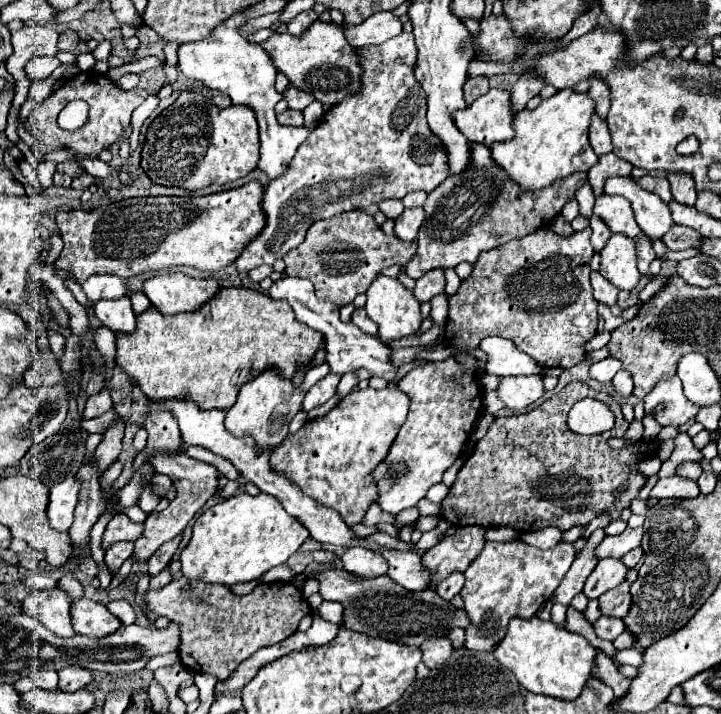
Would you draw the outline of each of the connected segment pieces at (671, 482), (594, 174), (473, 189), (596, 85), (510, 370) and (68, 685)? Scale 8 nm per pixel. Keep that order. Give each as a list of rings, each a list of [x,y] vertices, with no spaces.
[[[673,475],[673,477],[659,479],[651,495],[659,499],[695,499],[699,495],[699,487],[695,481]]]
[[[607,153],[607,155],[599,157],[597,165],[589,171],[589,183],[591,183],[593,195],[603,195],[605,179],[615,177],[615,175],[629,177],[631,169],[633,169],[631,163],[627,163],[623,159],[617,159],[617,155],[613,155],[613,153]]]
[[[471,143],[471,159],[469,167],[461,175],[449,175],[439,187],[435,187],[425,203],[425,223],[417,235],[417,253],[407,263],[405,273],[413,279],[419,279],[425,271],[431,269],[449,269],[459,263],[475,263],[481,251],[489,251],[501,247],[513,239],[521,239],[539,227],[551,223],[557,217],[567,201],[575,197],[577,187],[587,183],[585,175],[571,175],[565,179],[557,179],[553,185],[539,191],[521,191],[517,183],[513,183],[505,171],[493,163],[491,151],[487,145]]]
[[[589,79],[591,89],[589,89],[589,97],[597,103],[597,115],[601,115],[601,119],[607,119],[607,111],[609,111],[609,87],[607,83],[599,81],[599,79]]]
[[[487,337],[481,341],[479,347],[487,354],[487,373],[507,377],[543,371],[529,355],[521,353],[509,339]]]
[[[65,667],[59,671],[59,689],[61,691],[79,691],[93,681],[91,671],[83,667]]]

